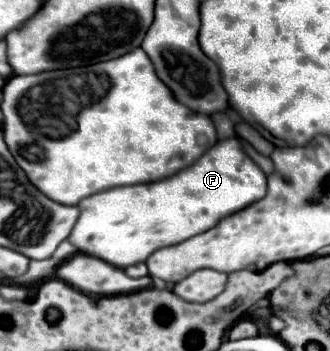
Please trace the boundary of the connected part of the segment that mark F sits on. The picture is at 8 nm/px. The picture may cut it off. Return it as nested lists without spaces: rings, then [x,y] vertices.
[[[229,138],[215,144],[211,150],[207,150],[193,166],[183,168],[181,172],[169,178],[149,182],[149,184],[117,186],[81,200],[79,202],[81,214],[67,240],[71,240],[71,244],[75,244],[75,248],[83,254],[99,256],[99,260],[107,260],[117,268],[127,268],[131,264],[145,262],[159,248],[173,246],[195,234],[201,234],[203,230],[209,230],[221,218],[233,212],[239,212],[251,202],[257,202],[259,198],[263,198],[265,192],[267,192],[265,172],[241,150],[237,138]]]

